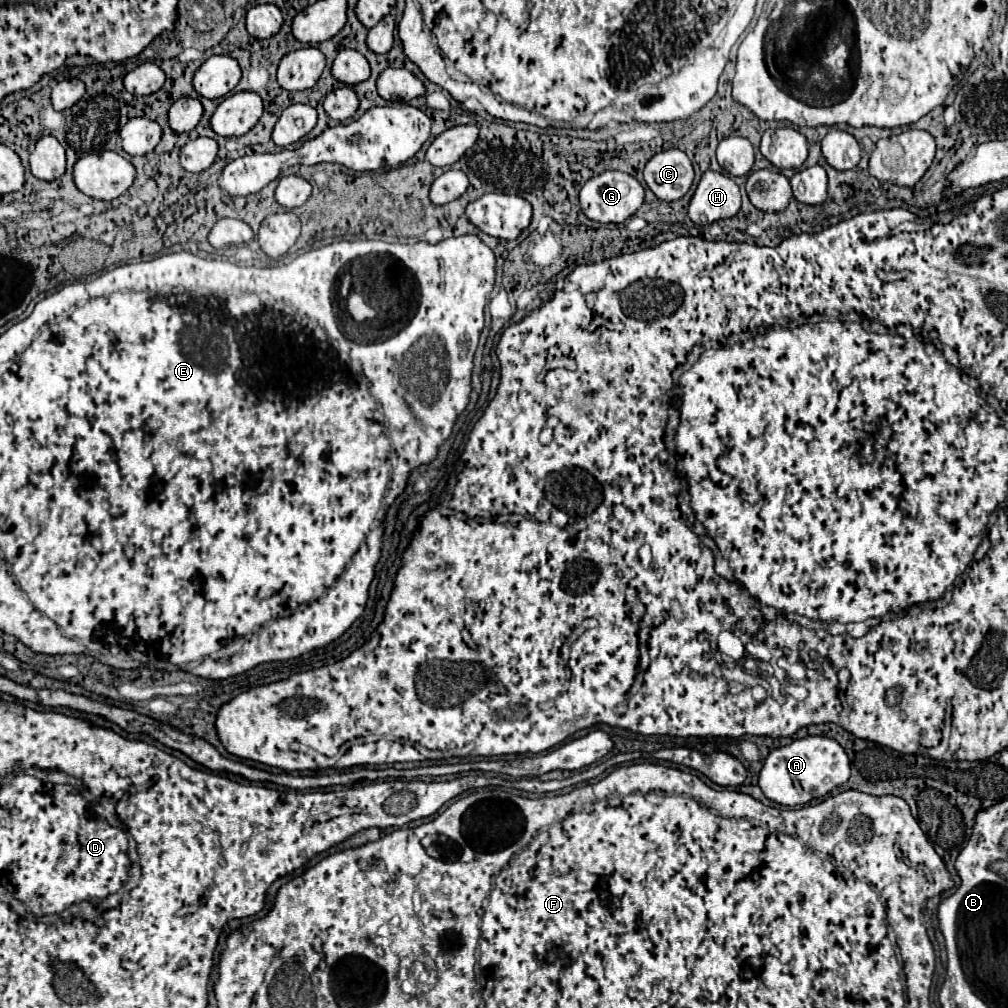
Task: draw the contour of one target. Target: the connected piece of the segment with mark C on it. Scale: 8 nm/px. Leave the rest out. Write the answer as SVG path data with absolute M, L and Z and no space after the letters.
M667 149L651 157L643 175L649 189L661 201L677 201L691 189L695 171L691 159L683 151Z

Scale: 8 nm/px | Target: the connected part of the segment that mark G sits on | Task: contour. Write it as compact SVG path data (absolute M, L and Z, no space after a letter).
M605 171L593 179L589 179L581 193L579 193L579 201L581 201L581 209L583 213L597 223L623 223L629 217L633 217L637 213L637 209L643 205L645 201L645 189L641 187L641 183L623 171Z

